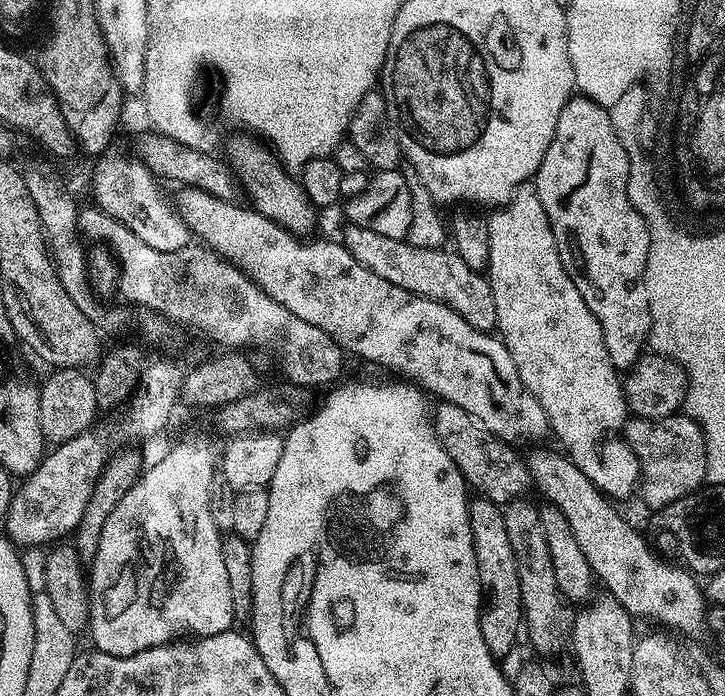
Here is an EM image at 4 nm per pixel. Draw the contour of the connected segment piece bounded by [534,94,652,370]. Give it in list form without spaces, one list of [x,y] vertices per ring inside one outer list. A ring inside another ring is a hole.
[[[583,94],[573,95],[566,106],[562,106],[556,133],[534,177],[534,191],[542,202],[542,210],[546,210],[550,230],[554,230],[554,242],[566,274],[570,274],[586,306],[590,306],[594,318],[598,318],[602,326],[602,338],[606,342],[610,362],[614,362],[617,370],[631,368],[645,351],[652,325],[644,285],[650,234],[642,214],[634,210],[628,197],[628,155],[615,134],[609,109]]]

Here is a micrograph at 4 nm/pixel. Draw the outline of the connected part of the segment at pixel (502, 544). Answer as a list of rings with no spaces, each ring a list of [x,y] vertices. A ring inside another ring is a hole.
[[[476,498],[468,505],[470,534],[474,542],[474,558],[478,562],[478,578],[482,593],[480,626],[482,638],[493,657],[508,656],[516,639],[521,639],[524,624],[524,609],[521,608],[522,590],[518,582],[518,562],[514,550],[510,547],[510,538],[506,535],[504,510],[492,500]]]

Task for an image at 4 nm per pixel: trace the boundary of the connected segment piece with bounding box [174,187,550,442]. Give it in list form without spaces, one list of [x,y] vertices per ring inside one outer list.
[[[181,187],[177,192],[180,193],[176,200],[174,198],[174,208],[203,247],[211,248],[216,255],[239,268],[270,299],[278,302],[278,306],[286,306],[286,310],[290,310],[290,314],[295,314],[297,318],[302,318],[302,322],[318,326],[318,330],[326,333],[345,353],[352,355],[353,352],[380,368],[397,372],[400,375],[397,377],[411,382],[425,393],[433,392],[445,404],[462,406],[466,414],[478,418],[482,426],[486,426],[505,442],[540,442],[544,435],[549,435],[546,414],[542,406],[538,406],[538,398],[534,398],[534,394],[530,394],[530,390],[522,386],[522,378],[518,378],[514,358],[510,358],[508,347],[499,335],[470,326],[466,318],[462,318],[445,304],[422,298],[410,290],[402,290],[402,286],[386,282],[386,278],[378,278],[378,274],[370,274],[366,266],[359,264],[348,253],[343,243],[336,241],[335,244],[332,240],[316,239],[303,242],[251,206],[214,198],[214,194],[206,194],[206,190],[197,188]]]

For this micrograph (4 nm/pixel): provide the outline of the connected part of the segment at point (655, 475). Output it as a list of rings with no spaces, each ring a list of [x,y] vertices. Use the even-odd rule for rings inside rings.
[[[677,414],[664,420],[632,418],[625,423],[624,440],[640,463],[638,496],[653,510],[670,506],[678,498],[697,491],[706,480],[706,446],[700,425]]]

